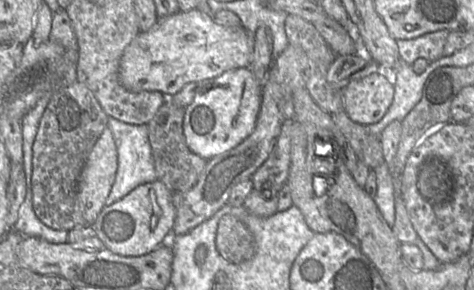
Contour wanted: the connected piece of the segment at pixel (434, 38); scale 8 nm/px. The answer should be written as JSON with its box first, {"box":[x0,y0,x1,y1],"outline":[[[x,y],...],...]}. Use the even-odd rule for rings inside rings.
{"box":[397,30,449,64],"outline":[[[439,30],[414,39],[397,40],[400,58],[412,64],[418,58],[431,62],[443,57],[443,50],[449,36],[449,30]]]}

